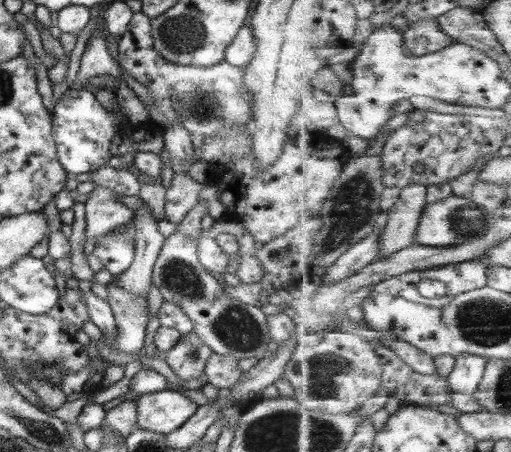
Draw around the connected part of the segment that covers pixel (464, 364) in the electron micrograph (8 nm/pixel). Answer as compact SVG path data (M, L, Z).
M459 355L448 376L454 392L474 395L486 372L488 360L475 355Z

